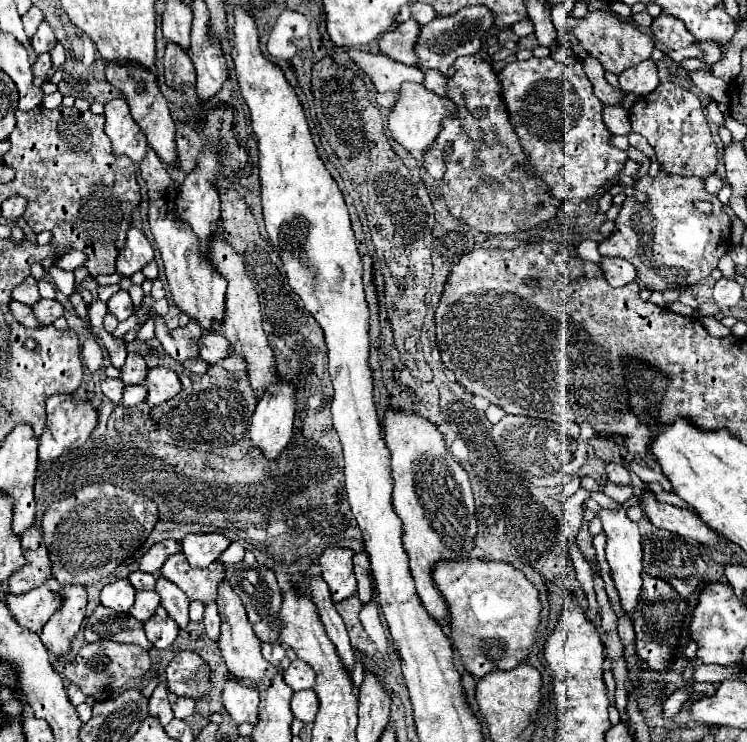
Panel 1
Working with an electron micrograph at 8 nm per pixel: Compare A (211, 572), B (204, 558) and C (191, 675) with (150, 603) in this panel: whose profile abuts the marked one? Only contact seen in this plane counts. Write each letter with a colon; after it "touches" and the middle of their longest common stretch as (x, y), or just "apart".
A: apart
B: apart
C: apart

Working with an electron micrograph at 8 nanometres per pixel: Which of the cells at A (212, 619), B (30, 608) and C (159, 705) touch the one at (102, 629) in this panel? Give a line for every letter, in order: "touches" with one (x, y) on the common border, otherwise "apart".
A: apart
B: apart
C: apart

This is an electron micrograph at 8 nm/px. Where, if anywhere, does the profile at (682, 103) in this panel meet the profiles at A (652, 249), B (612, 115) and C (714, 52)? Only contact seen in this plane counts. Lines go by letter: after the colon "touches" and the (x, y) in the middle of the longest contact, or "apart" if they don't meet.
A: touches (681, 174)
B: touches (629, 121)
C: apart

